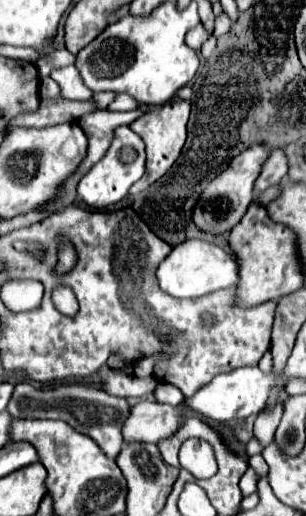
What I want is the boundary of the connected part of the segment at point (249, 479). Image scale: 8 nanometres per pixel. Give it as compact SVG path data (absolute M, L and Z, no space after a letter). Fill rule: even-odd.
M248 467L248 469L246 469L246 473L244 473L244 475L242 475L242 479L240 479L240 491L242 491L242 495L246 497L246 495L254 493L254 491L256 491L256 483L258 483L256 473L252 473L252 471L250 471L250 467Z

